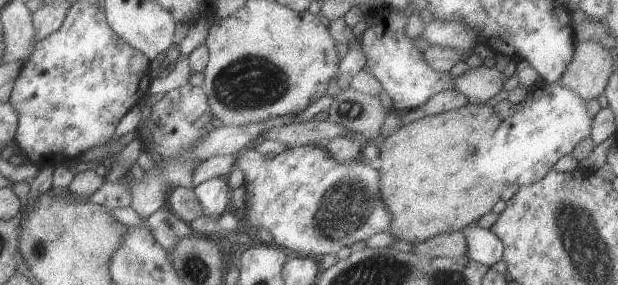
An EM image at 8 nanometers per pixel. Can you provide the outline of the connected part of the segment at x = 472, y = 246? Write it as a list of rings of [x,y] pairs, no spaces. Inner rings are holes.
[[[475,224],[462,229],[467,241],[466,255],[475,262],[492,266],[502,257],[503,244],[489,229],[477,227]]]

